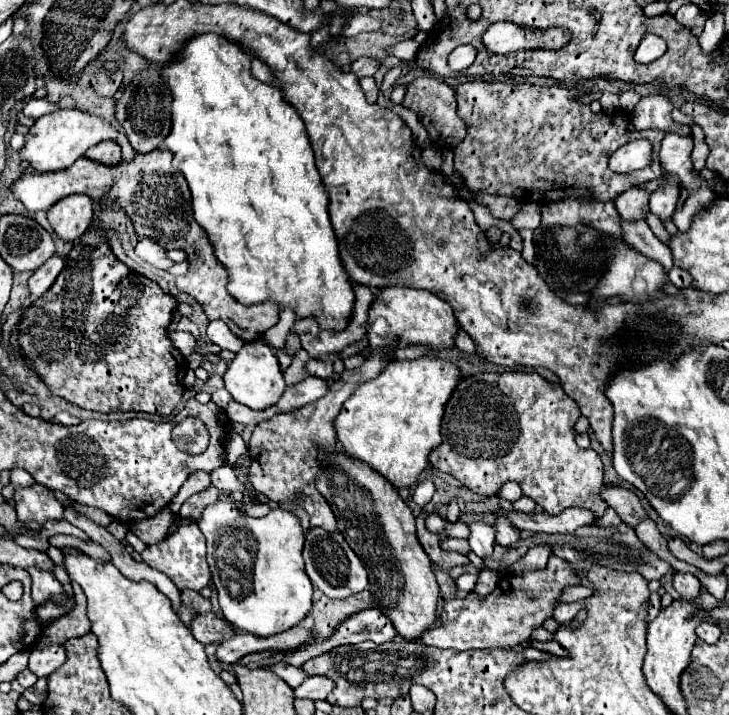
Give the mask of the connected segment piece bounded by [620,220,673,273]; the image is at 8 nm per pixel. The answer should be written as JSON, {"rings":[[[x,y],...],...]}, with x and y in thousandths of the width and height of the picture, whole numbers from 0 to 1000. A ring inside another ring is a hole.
{"rings":[[[852,308],[850,315],[860,340],[871,343],[874,351],[885,354],[888,359],[898,362],[901,368],[912,371],[915,382],[920,379],[920,373],[923,373],[920,348],[896,329],[896,323],[890,320],[890,315],[885,309],[859,310]]]}

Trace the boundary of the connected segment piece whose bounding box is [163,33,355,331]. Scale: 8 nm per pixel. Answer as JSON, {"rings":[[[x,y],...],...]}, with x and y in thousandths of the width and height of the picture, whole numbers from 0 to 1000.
{"rings":[[[284,46],[284,49],[265,52],[262,57],[257,57],[254,69],[248,74],[248,83],[224,94],[224,99],[226,99],[224,110],[232,116],[237,136],[240,136],[237,147],[235,147],[237,150],[237,178],[235,178],[232,192],[226,194],[226,203],[240,217],[237,234],[243,239],[248,239],[259,256],[262,276],[265,276],[265,281],[262,281],[265,301],[267,301],[270,312],[281,320],[287,340],[292,340],[292,351],[295,351],[298,365],[311,376],[311,387],[314,387],[311,407],[317,410],[317,415],[333,427],[353,427],[361,421],[374,421],[383,429],[396,429],[410,446],[432,443],[435,455],[446,463],[468,463],[468,460],[473,460],[473,455],[479,455],[479,446],[484,438],[484,421],[487,421],[484,393],[476,385],[471,365],[468,365],[468,357],[465,357],[462,331],[460,331],[460,323],[454,317],[451,298],[449,298],[451,276],[449,276],[443,256],[440,256],[440,248],[432,236],[432,217],[429,217],[418,175],[416,175],[413,164],[407,164],[405,152],[388,141],[385,124],[377,119],[366,119],[366,116],[347,110],[342,102],[342,91],[344,91],[344,80],[331,66],[311,57],[309,52]]]}

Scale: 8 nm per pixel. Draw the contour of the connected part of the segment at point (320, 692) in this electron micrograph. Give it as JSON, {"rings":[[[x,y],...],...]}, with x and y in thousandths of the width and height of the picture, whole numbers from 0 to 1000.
{"rings":[[[421,947],[416,958],[405,964],[407,978],[449,978],[449,972],[457,966],[457,952],[451,947]]]}

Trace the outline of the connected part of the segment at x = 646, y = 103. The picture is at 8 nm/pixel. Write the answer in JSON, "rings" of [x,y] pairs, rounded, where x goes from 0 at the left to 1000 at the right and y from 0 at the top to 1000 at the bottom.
{"rings":[[[888,133],[879,136],[879,141],[871,147],[866,164],[868,175],[879,180],[904,180],[912,186],[931,186],[931,189],[948,189],[948,180],[942,175],[931,175],[920,164],[923,147],[912,133]]]}

